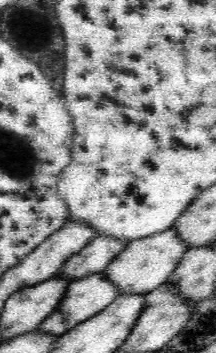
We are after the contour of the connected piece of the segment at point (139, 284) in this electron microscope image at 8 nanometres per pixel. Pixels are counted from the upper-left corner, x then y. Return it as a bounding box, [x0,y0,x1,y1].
[104,227,185,296]

